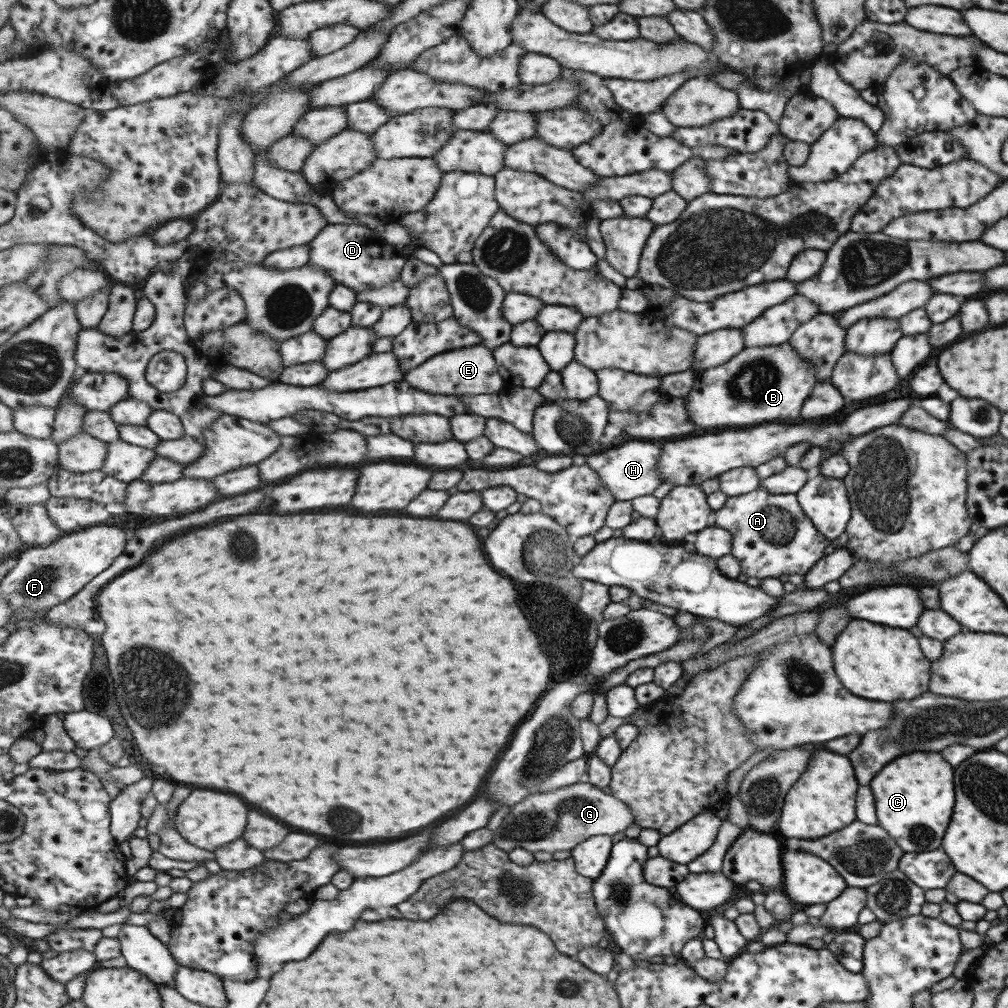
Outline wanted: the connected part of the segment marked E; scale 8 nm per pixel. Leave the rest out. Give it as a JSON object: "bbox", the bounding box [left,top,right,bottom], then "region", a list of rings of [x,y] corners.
{"bbox":[405,346,505,394],"region":[[[483,346],[439,354],[437,358],[431,358],[419,368],[411,370],[405,380],[419,390],[429,390],[431,394],[493,394],[505,386],[505,380],[497,370],[493,352]]]}

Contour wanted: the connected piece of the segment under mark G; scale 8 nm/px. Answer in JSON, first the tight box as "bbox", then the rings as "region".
{"bbox":[494,781,636,853],"region":[[[585,781],[552,791],[535,792],[514,805],[499,828],[495,829],[494,843],[507,852],[517,847],[532,853],[539,850],[551,853],[572,851],[589,837],[601,834],[615,836],[636,823],[636,814],[626,802]]]}

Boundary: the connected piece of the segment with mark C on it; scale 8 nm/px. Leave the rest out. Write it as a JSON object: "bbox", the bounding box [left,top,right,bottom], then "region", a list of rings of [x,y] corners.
{"bbox":[871,752,953,853],"region":[[[911,752],[885,764],[871,780],[877,824],[897,842],[903,853],[939,848],[953,808],[953,770],[933,752]]]}

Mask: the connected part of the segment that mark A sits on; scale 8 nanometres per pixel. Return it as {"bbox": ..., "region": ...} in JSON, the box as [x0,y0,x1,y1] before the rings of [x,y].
{"bbox":[714,488,829,578],"region":[[[757,488],[751,493],[728,497],[722,508],[714,512],[715,526],[727,530],[733,536],[731,554],[738,560],[740,570],[746,577],[778,578],[781,574],[804,575],[815,562],[824,556],[823,548],[829,544],[811,524],[796,502],[795,494],[769,494],[765,488]]]}

